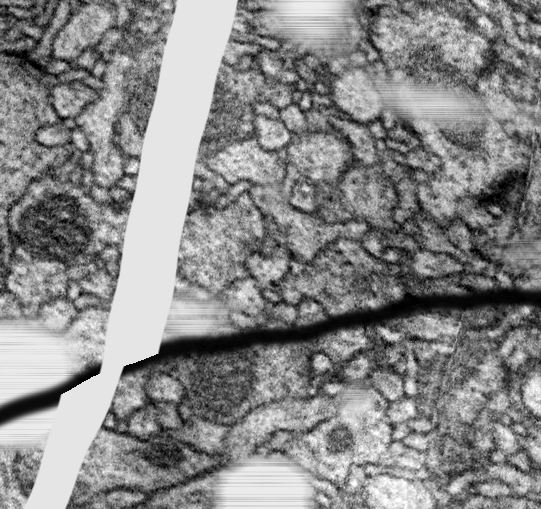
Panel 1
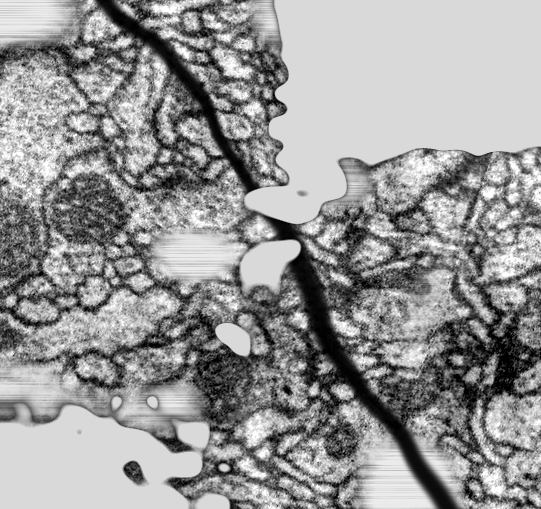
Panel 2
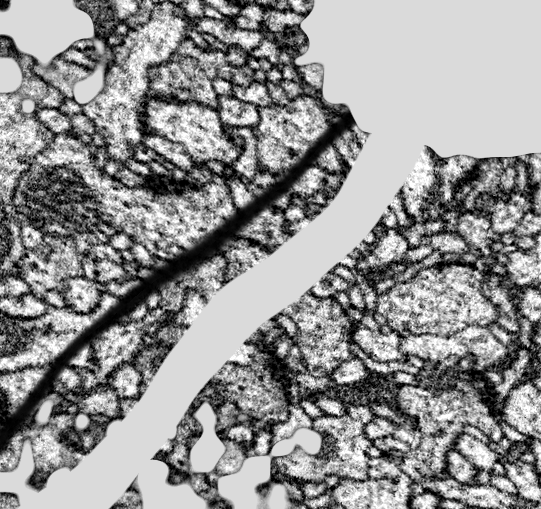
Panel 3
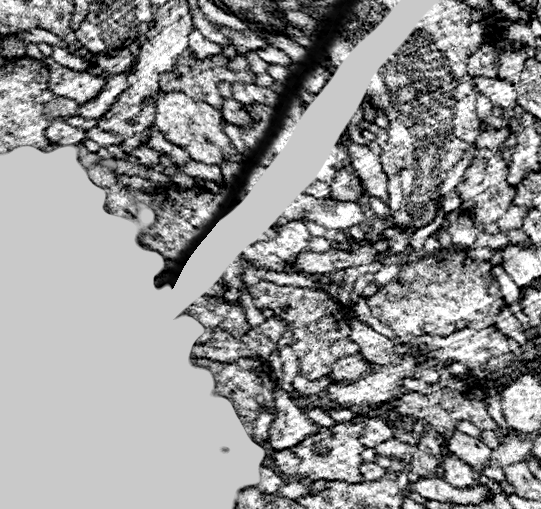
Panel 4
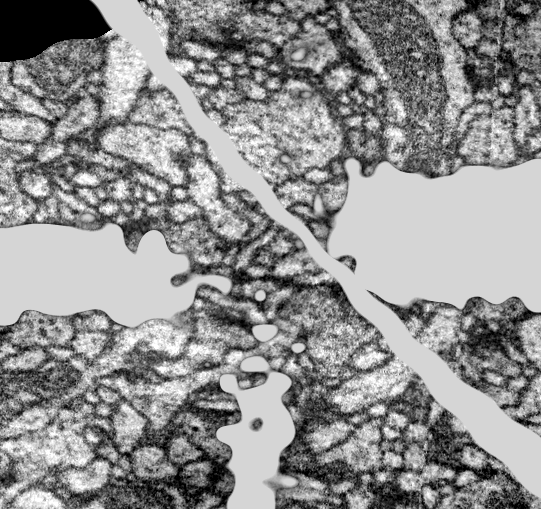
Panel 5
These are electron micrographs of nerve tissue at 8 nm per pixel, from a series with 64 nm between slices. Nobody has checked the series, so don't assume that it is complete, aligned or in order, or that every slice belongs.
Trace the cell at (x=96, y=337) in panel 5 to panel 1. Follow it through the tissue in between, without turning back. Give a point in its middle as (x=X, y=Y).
(x=54, y=318)

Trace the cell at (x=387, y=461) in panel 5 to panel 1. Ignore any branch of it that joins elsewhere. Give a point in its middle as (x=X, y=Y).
(x=414, y=460)

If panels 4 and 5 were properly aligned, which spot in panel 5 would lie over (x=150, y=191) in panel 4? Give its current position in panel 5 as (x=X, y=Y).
(x=127, y=225)

